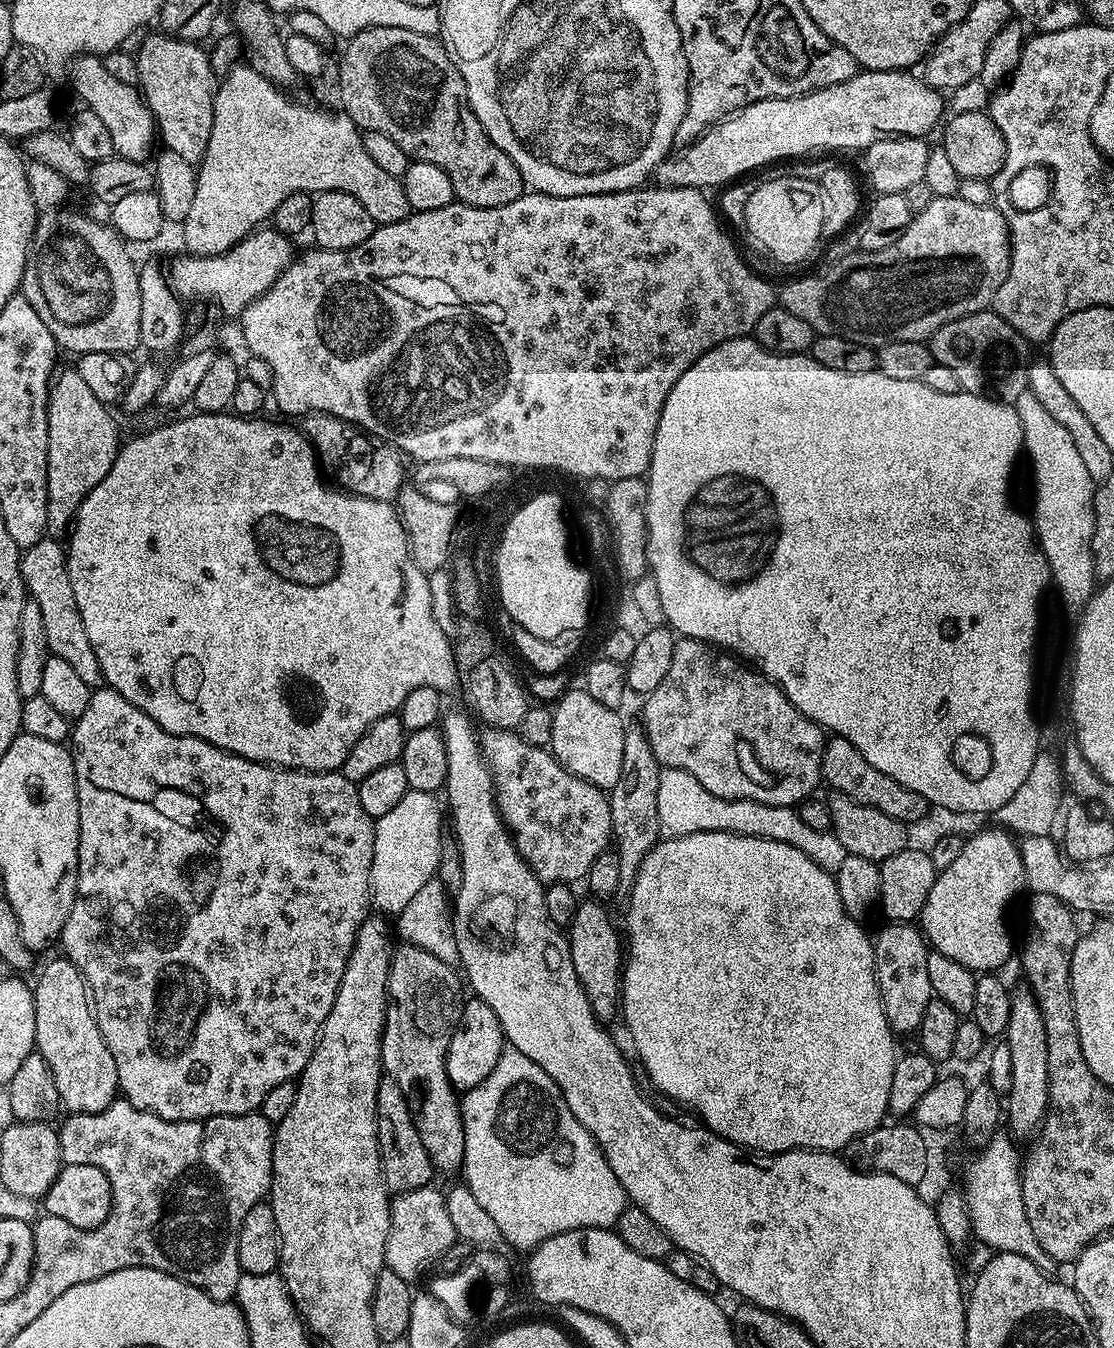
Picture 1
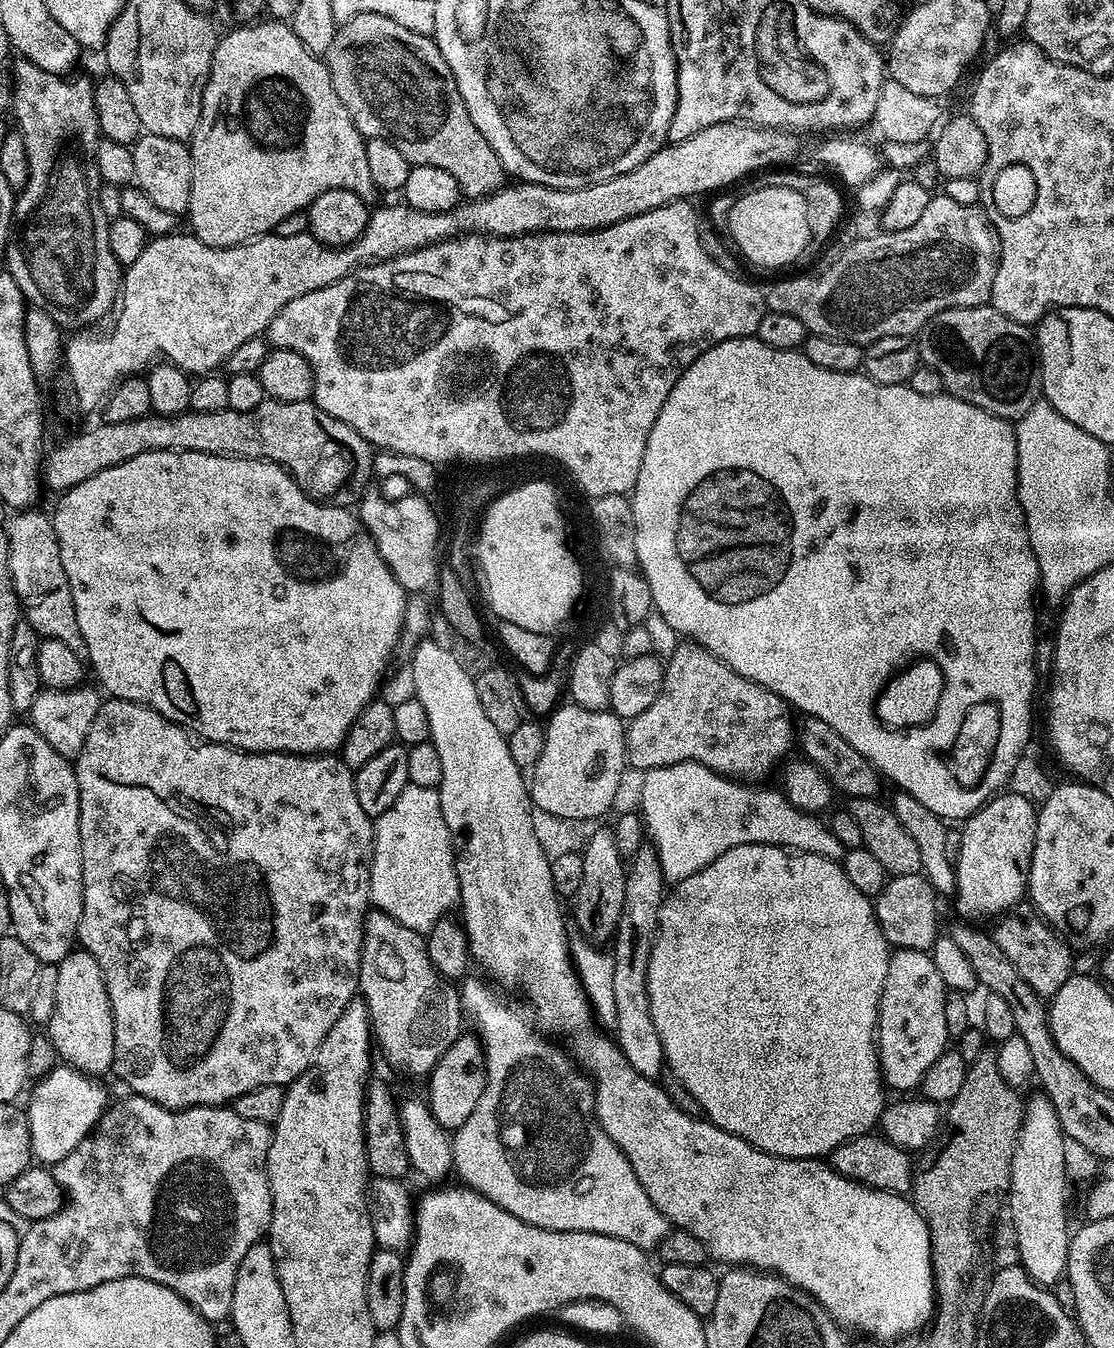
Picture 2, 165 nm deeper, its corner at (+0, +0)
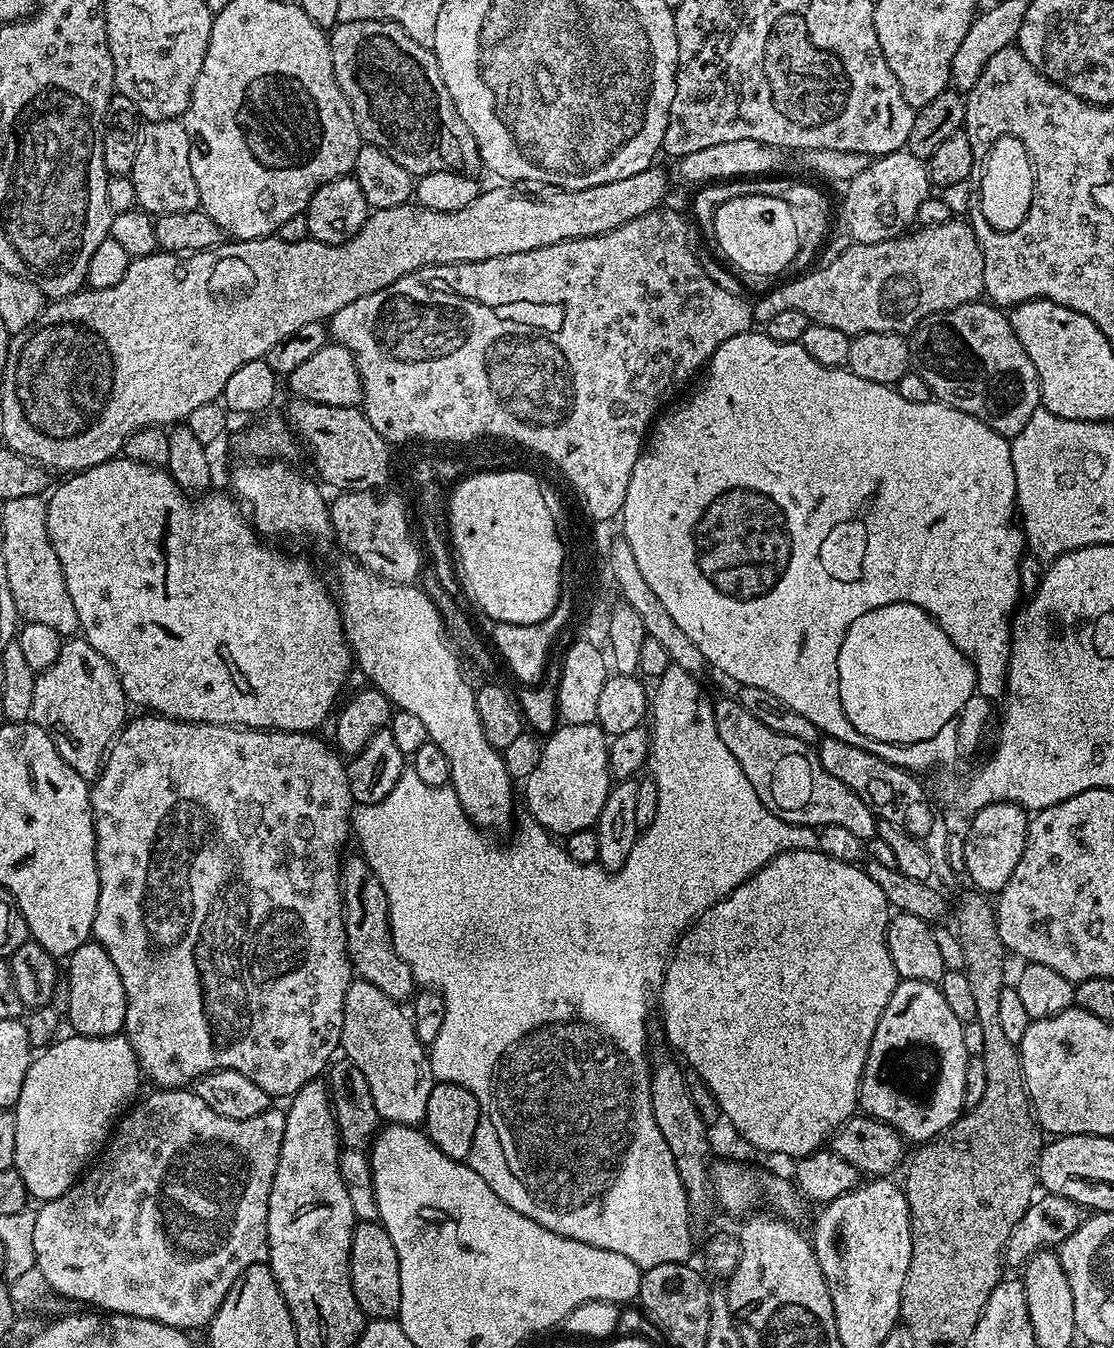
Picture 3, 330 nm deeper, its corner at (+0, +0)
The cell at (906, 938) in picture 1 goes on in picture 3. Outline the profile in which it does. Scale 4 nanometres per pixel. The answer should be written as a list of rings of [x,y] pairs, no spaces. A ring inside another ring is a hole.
[[[900,980],[870,1042],[864,1073],[860,1079],[858,1108],[863,1115],[873,1116],[898,1130],[905,1141],[927,1142],[946,1130],[965,1111],[966,1066],[970,1059],[962,1043],[964,1023],[954,1018],[946,998],[942,998],[939,987],[930,982]]]

